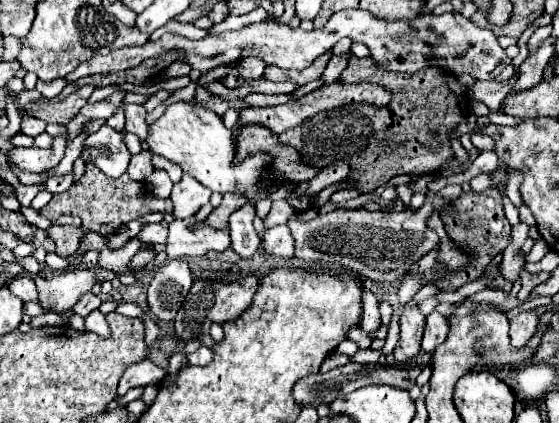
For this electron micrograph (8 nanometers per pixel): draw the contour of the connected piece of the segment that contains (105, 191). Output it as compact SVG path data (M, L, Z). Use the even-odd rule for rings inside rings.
M86 164L86 172L78 182L74 182L66 192L54 194L52 200L40 210L42 216L48 220L54 220L62 214L76 214L82 216L80 228L64 228L62 232L54 232L56 242L56 254L60 258L70 258L76 252L76 246L80 246L80 238L84 238L84 230L96 230L96 234L108 234L116 232L120 226L128 224L130 220L136 220L148 212L172 212L172 202L158 200L152 194L142 194L142 182L134 182L130 178L106 178L104 172L100 172L98 166Z

